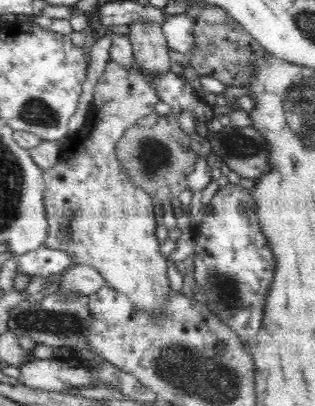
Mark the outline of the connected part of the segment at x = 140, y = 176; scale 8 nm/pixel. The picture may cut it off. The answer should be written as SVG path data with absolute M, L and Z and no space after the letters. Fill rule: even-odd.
M157 112L148 114L132 126L118 142L117 157L122 167L129 175L131 182L147 191L151 196L163 196L155 198L155 204L169 204L170 197L179 196L187 189L186 178L193 172L193 166L198 159L195 152L189 150L191 138L183 134L179 122L173 114L159 115ZM151 180L157 180L155 184L149 184Z

